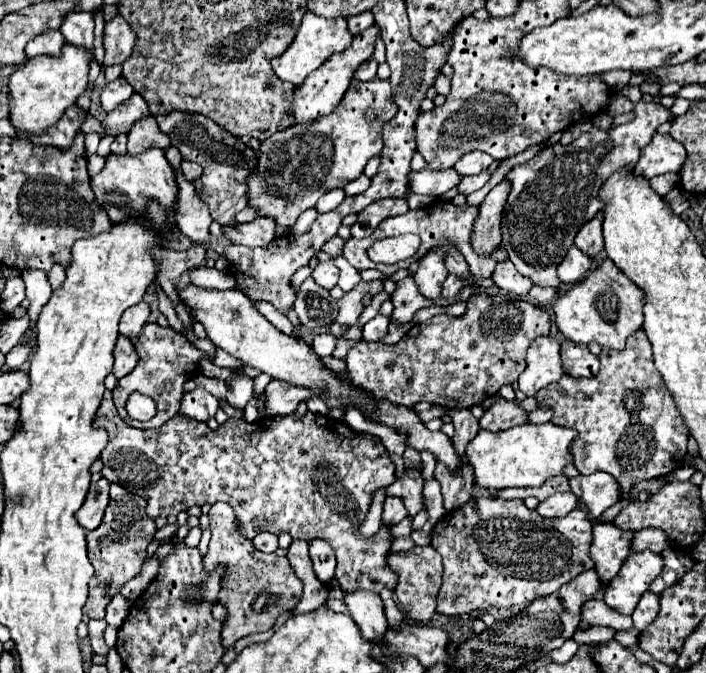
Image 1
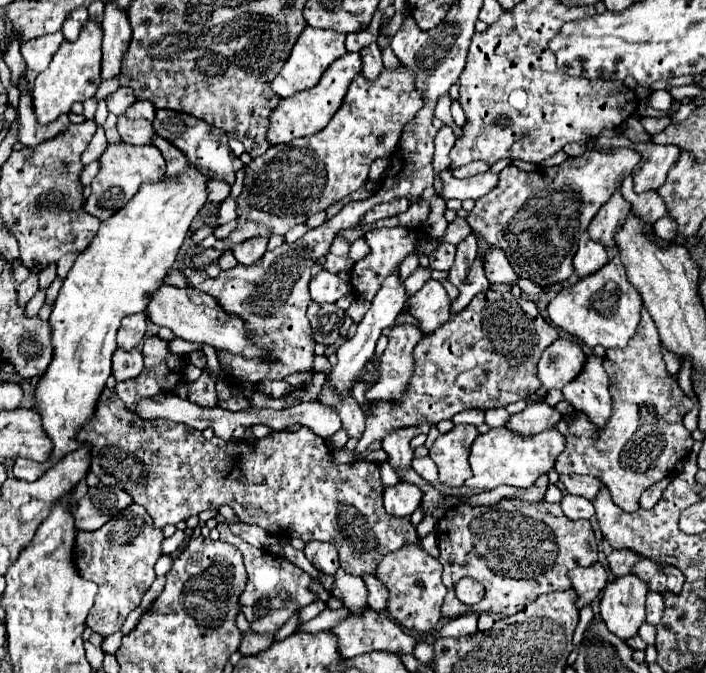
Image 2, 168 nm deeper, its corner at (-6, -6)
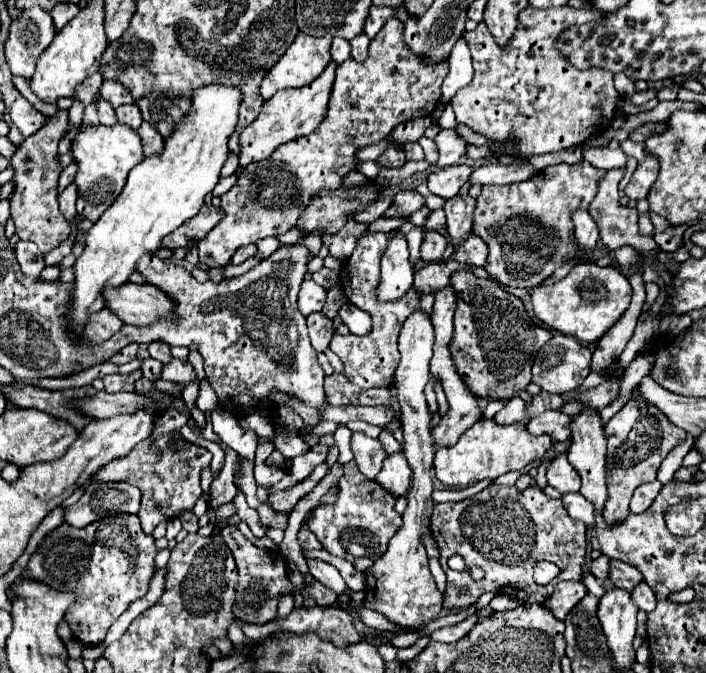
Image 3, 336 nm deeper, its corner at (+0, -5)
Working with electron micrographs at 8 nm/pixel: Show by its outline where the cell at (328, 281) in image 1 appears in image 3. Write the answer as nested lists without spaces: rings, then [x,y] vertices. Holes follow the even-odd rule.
[[[305,279],[303,285],[301,285],[301,291],[299,291],[299,311],[307,317],[309,313],[315,313],[315,311],[321,311],[323,305],[325,305],[325,299],[327,299],[327,289],[317,285],[313,279]]]

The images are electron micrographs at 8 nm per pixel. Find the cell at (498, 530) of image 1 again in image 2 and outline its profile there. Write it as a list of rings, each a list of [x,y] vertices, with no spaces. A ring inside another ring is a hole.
[[[503,498],[503,500],[499,500],[497,504],[493,504],[493,506],[469,506],[469,504],[459,504],[459,506],[455,506],[455,508],[449,508],[445,514],[443,514],[443,518],[437,522],[437,538],[439,538],[439,552],[441,552],[441,556],[439,556],[439,562],[443,564],[443,584],[447,586],[447,596],[445,596],[445,602],[443,602],[443,606],[441,606],[441,614],[443,614],[443,618],[457,618],[457,616],[461,616],[461,614],[467,614],[467,612],[477,612],[477,614],[481,614],[481,612],[499,612],[499,614],[515,614],[517,610],[523,610],[523,608],[517,608],[517,600],[519,600],[519,606],[527,606],[529,602],[533,602],[537,596],[541,596],[541,594],[549,594],[549,592],[559,592],[559,590],[569,590],[571,588],[571,582],[569,582],[569,578],[567,578],[567,570],[573,570],[573,568],[577,568],[577,566],[593,566],[595,562],[597,562],[597,540],[595,540],[595,534],[593,534],[593,528],[591,528],[591,524],[589,524],[589,520],[577,520],[577,522],[573,522],[573,520],[569,520],[569,518],[565,518],[565,514],[563,514],[563,510],[561,510],[561,504],[549,504],[549,502],[545,502],[545,500],[541,500],[541,502],[535,502],[535,504],[531,504],[531,502],[525,502],[525,500],[519,500],[519,498],[511,498],[511,500],[507,500],[507,498]],[[459,578],[473,578],[473,580],[477,580],[477,582],[481,582],[483,586],[485,586],[485,596],[483,596],[483,600],[481,602],[477,602],[477,604],[473,604],[473,606],[467,606],[467,604],[463,604],[461,600],[457,600],[457,596],[453,594],[453,586],[455,586],[455,582],[459,580]]]

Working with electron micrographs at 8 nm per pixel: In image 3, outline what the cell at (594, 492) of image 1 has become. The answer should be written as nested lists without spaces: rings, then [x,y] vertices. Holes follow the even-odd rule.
[[[559,453],[551,465],[547,467],[547,481],[561,493],[569,491],[579,491],[581,487],[581,477],[579,473],[569,465],[567,453]]]

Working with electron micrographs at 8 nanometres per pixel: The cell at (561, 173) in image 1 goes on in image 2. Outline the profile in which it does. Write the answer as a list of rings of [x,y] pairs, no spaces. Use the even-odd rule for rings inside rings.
[[[617,148],[605,154],[597,150],[587,150],[577,158],[567,158],[563,164],[543,168],[539,172],[533,172],[531,176],[527,176],[527,172],[519,170],[517,166],[507,166],[501,172],[497,188],[485,194],[485,198],[479,198],[465,220],[471,230],[477,232],[477,236],[505,252],[509,264],[519,278],[527,278],[539,286],[565,282],[573,274],[573,256],[577,252],[579,236],[587,230],[597,210],[613,196],[613,190],[621,186],[623,178],[631,176],[639,158],[641,156],[631,148]]]

